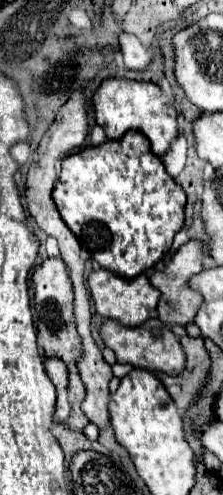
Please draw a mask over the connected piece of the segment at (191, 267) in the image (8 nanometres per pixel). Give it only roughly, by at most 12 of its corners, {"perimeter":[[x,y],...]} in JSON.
{"perimeter":[[199,239],[181,245],[151,283],[159,319],[187,325],[203,295],[189,279],[203,271]]}

